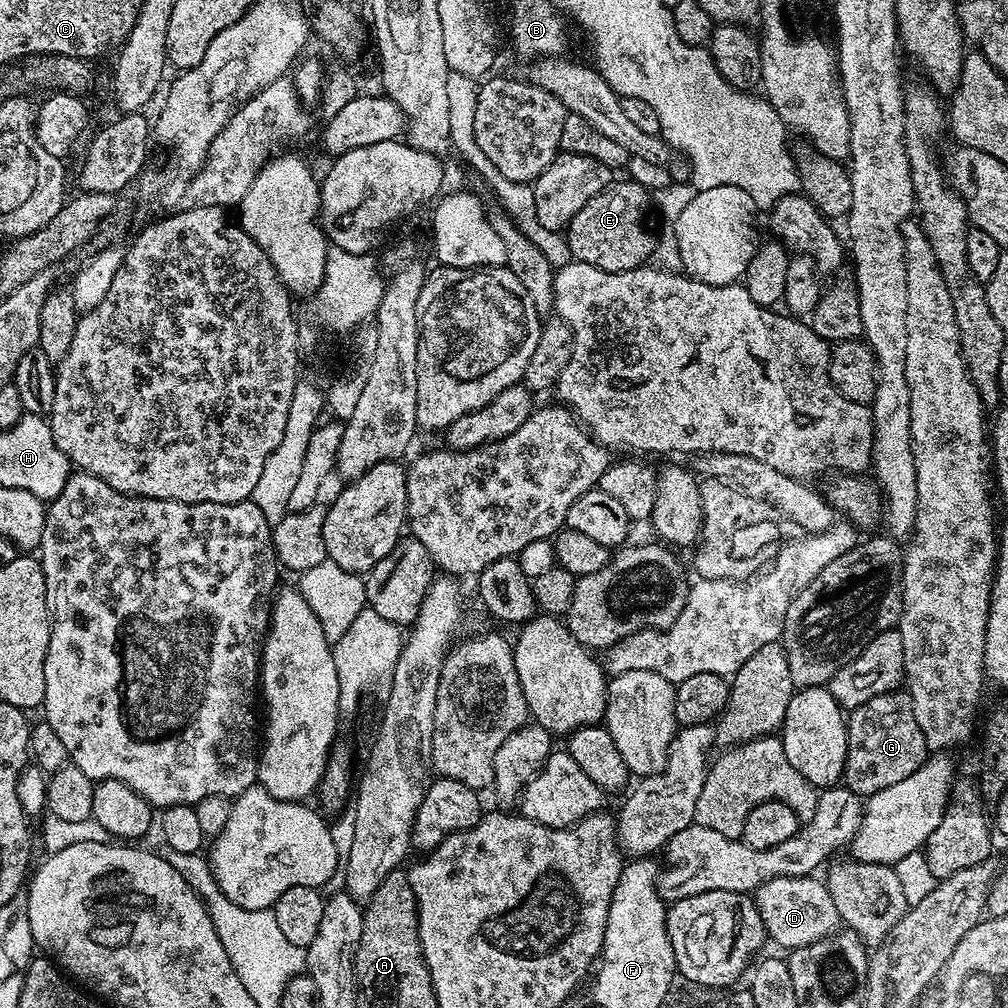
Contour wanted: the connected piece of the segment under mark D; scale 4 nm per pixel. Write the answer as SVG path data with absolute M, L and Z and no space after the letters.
M815 875L770 878L770 882L761 884L754 893L767 939L783 950L813 944L841 927L842 921L834 906L834 898L830 898L827 883L816 879Z

